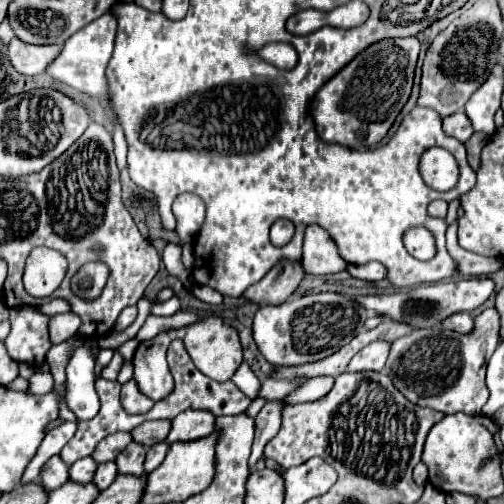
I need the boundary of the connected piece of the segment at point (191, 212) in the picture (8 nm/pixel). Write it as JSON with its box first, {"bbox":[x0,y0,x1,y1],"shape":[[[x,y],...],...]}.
{"bbox":[173,194,206,242],"shape":[[[179,194],[173,202],[175,210],[175,231],[185,242],[193,242],[193,236],[200,230],[206,214],[206,207],[195,194]]]}

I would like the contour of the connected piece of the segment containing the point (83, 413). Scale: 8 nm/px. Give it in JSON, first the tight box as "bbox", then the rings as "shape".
{"bbox":[65,346,99,420],"shape":[[[79,346],[67,364],[67,394],[65,402],[75,412],[77,420],[91,420],[99,412],[99,396],[95,394],[91,346]]]}

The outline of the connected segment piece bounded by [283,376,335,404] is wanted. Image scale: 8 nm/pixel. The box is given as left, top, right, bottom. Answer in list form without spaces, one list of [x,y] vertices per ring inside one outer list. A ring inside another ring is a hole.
[[[327,376],[311,378],[303,386],[295,388],[291,394],[287,394],[287,398],[283,398],[283,402],[287,402],[287,404],[299,404],[299,402],[319,400],[319,398],[323,398],[333,388],[333,382],[335,380],[333,378],[327,378]]]

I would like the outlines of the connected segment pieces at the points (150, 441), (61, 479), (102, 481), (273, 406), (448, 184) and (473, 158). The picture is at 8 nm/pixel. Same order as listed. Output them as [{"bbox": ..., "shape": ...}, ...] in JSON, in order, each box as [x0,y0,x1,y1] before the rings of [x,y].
[{"bbox":[131,422,171,448],"shape":[[[143,422],[131,430],[131,438],[145,448],[151,448],[157,442],[163,442],[171,430],[171,422]]]},{"bbox":[39,456,69,492],"shape":[[[55,456],[55,458],[51,458],[51,460],[43,466],[43,470],[41,470],[41,482],[39,482],[39,484],[41,484],[47,492],[51,492],[51,490],[63,486],[63,484],[69,480],[67,470],[69,470],[69,466],[65,466],[65,462],[63,462],[59,456]]]},{"bbox":[93,462,117,490],"shape":[[[107,462],[107,464],[99,464],[97,470],[95,470],[95,478],[93,478],[93,484],[103,490],[107,488],[117,476],[117,468],[115,468],[115,462]]]},{"bbox":[249,400,283,468],"shape":[[[273,400],[273,402],[267,402],[263,406],[263,410],[257,414],[257,418],[255,418],[255,442],[253,442],[253,452],[249,458],[251,468],[257,464],[257,460],[263,458],[265,444],[279,432],[281,410],[283,410],[283,402]]]},{"bbox":[419,148,457,190],"shape":[[[429,148],[423,152],[419,162],[421,178],[433,190],[451,190],[457,182],[457,164],[455,158],[443,148]]]},{"bbox":[465,132,489,172],"shape":[[[475,132],[475,134],[465,142],[465,148],[467,148],[467,162],[469,162],[469,166],[471,166],[475,172],[477,172],[477,168],[479,168],[479,154],[481,154],[481,150],[483,150],[483,146],[485,146],[487,140],[489,140],[487,134]]]}]

